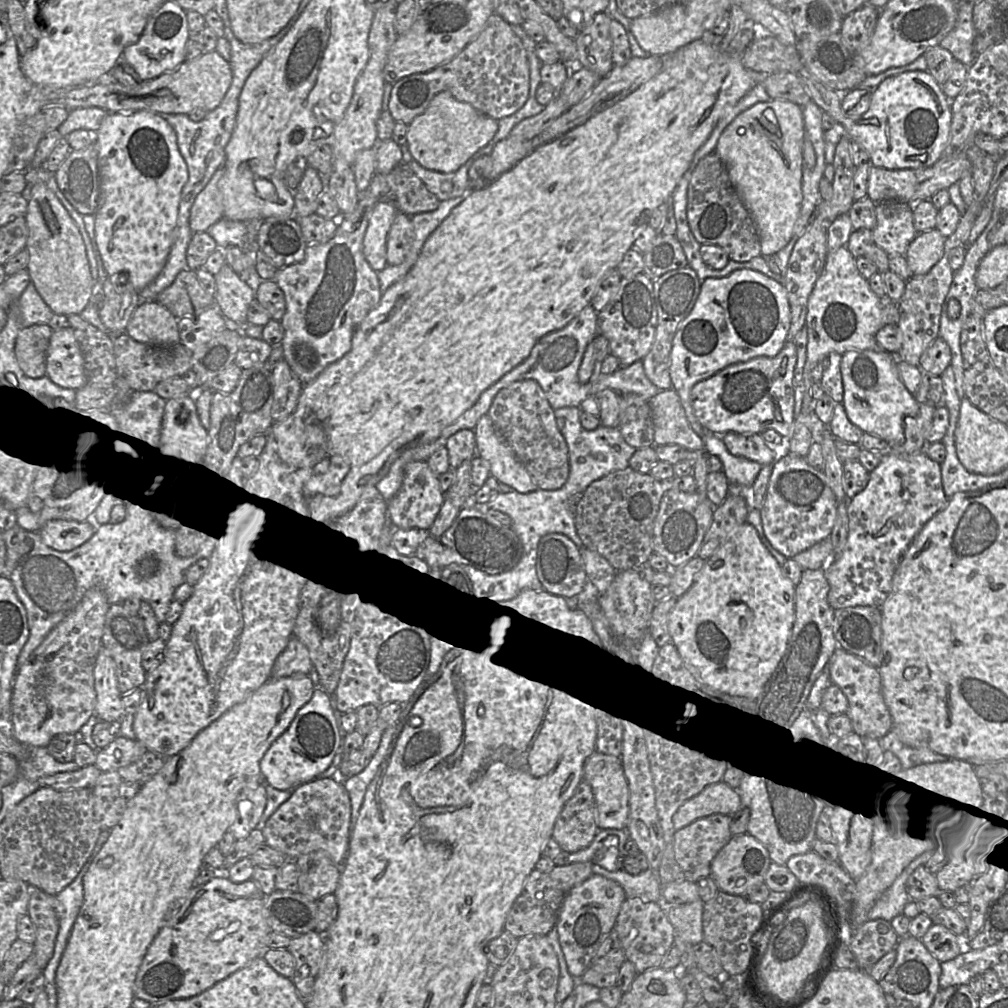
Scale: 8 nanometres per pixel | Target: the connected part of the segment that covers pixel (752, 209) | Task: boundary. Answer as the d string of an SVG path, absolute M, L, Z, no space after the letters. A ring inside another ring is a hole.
M771 99L738 114L723 130L714 149L754 221L762 256L772 256L788 244L799 217L804 135L802 107L787 100Z

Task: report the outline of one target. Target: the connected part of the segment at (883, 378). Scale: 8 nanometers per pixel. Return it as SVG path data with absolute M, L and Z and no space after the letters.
M850 350L841 360L842 405L849 421L864 433L878 436L891 446L903 444L905 418L916 417L920 408L900 379L897 359L896 355L884 350Z

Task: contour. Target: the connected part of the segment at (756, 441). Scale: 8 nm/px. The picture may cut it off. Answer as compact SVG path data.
M726 433L721 438L728 452L735 457L749 459L762 467L773 464L777 459L776 454L764 443L761 434Z

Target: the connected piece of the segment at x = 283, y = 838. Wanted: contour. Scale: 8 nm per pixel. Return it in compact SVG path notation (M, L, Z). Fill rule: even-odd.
M323 778L292 790L291 797L272 814L262 832L266 845L292 859L323 850L335 864L342 865L349 851L350 826L351 801L344 784L334 778Z

